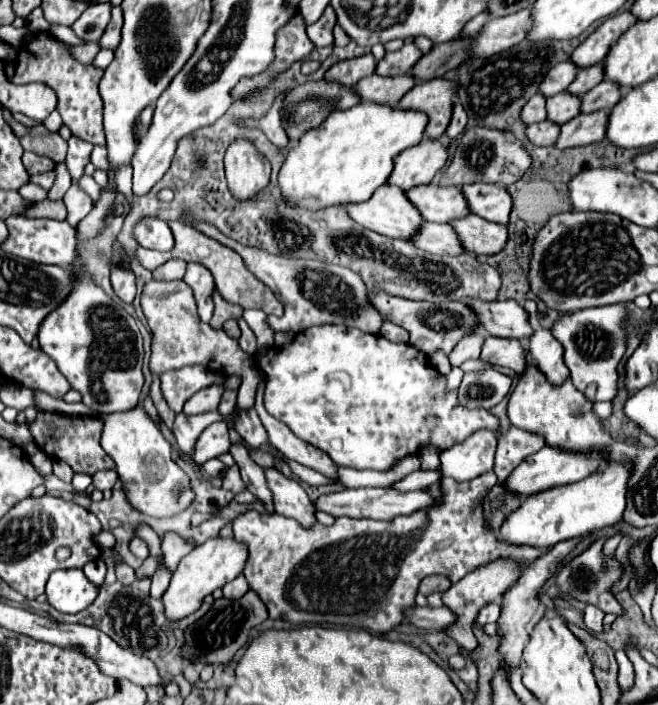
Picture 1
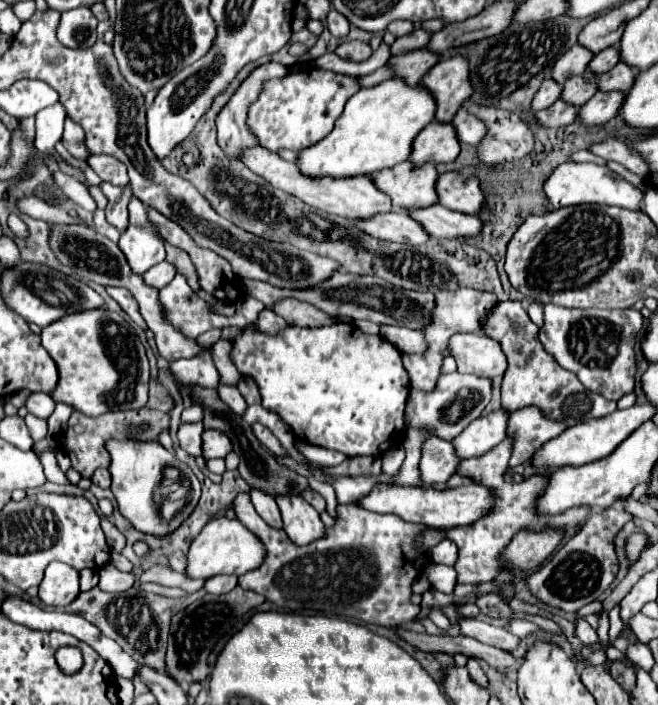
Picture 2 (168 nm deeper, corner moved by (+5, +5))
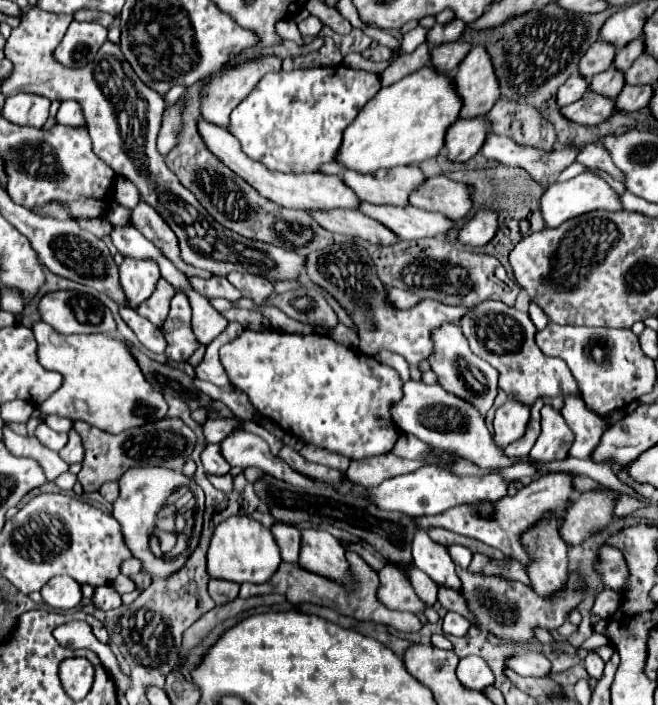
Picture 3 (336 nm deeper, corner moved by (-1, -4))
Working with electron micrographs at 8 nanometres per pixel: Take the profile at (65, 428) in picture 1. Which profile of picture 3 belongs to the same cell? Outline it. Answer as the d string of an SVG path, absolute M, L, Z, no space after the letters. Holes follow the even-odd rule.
M164 417L160 421L140 425L136 429L128 429L118 435L100 431L82 421L76 421L74 429L80 433L86 451L82 471L78 473L78 481L82 483L84 491L98 491L102 483L118 481L120 475L130 467L166 467L180 471L196 443L196 435L192 433L192 429L182 419L174 417Z

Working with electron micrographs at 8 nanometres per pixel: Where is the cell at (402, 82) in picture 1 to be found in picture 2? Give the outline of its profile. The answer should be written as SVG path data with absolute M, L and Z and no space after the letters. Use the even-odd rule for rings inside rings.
M418 48L418 50L410 50L406 54L400 54L398 58L392 56L388 62L394 66L396 76L404 76L404 80L408 84L416 84L440 60L442 60L440 54L436 54L428 48Z

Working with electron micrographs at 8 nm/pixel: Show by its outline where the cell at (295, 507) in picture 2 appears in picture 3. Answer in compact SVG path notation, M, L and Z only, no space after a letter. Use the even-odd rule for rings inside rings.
M300 529L302 545L298 563L318 575L350 583L350 567L344 557L344 547L324 529Z

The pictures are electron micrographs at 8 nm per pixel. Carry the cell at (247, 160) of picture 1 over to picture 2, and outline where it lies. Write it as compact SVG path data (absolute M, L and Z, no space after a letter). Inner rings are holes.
M266 62L250 72L250 76L236 88L232 98L226 102L226 106L216 116L216 128L218 128L218 144L222 150L230 152L230 156L238 158L244 148L254 148L254 136L250 136L250 130L246 128L246 108L254 102L254 96L258 96L262 84L270 78L282 78L288 74L288 68L280 62Z

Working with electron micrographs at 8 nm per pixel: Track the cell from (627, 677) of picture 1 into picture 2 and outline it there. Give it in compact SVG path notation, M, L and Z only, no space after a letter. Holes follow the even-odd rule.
M614 606L610 610L610 640L616 640L618 638L618 632L624 628L622 624L622 618L620 618L620 608Z

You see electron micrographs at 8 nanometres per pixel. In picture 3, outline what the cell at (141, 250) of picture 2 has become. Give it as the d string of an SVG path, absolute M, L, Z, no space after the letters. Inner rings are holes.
M124 259L120 265L120 285L132 309L136 309L144 299L152 295L158 279L160 269L156 269L156 261Z

